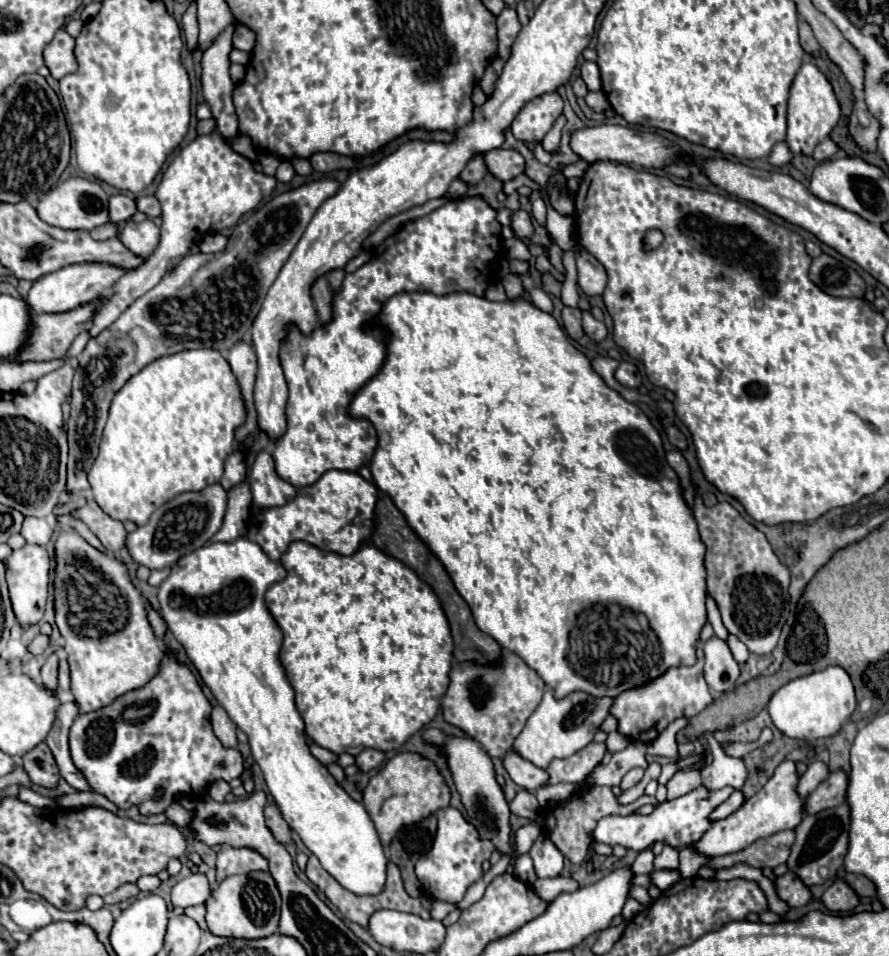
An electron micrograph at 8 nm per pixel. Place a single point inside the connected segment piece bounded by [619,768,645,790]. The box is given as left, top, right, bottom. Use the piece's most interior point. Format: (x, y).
(633, 776)

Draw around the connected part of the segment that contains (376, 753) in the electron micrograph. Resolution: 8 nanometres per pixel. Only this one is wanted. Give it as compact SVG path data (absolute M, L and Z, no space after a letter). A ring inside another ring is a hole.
M365 748L361 754L357 754L357 766L361 768L361 772L369 772L377 768L383 760L385 760L385 752L373 748Z

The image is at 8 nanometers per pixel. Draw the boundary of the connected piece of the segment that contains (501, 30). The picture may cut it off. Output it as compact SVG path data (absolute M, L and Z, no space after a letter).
M505 8L499 16L497 16L497 42L499 42L499 52L503 56L503 60L509 58L511 52L511 44L515 42L519 30L521 30L521 22L517 20L517 12L511 8Z

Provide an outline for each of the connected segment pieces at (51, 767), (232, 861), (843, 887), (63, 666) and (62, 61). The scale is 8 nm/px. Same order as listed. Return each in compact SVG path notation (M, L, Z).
M45 742L37 744L33 750L29 750L23 756L23 768L35 786L57 788L59 778L61 778L59 768L57 768L55 758Z
M223 846L217 854L217 882L233 876L233 874L245 874L245 872L255 872L267 870L267 860L257 854L251 848L231 848L231 846Z
M837 878L821 896L823 904L827 906L829 912L833 914L843 914L843 912L853 912L859 904L857 894L841 880Z
M61 658L59 662L59 690L61 692L69 692L69 666L67 666L67 660Z
M63 28L57 30L55 38L47 44L43 56L45 56L47 68L51 70L51 76L57 78L57 80L77 70L77 60L75 60L75 38L69 36Z

